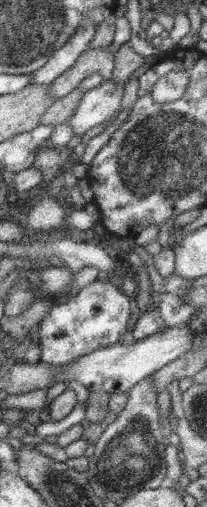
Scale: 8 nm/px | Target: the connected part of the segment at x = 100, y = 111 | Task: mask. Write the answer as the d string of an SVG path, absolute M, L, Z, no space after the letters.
M108 80L99 87L93 87L83 93L82 99L76 103L73 114L66 121L73 131L73 136L83 135L87 129L103 123L118 111L124 84L113 84Z

